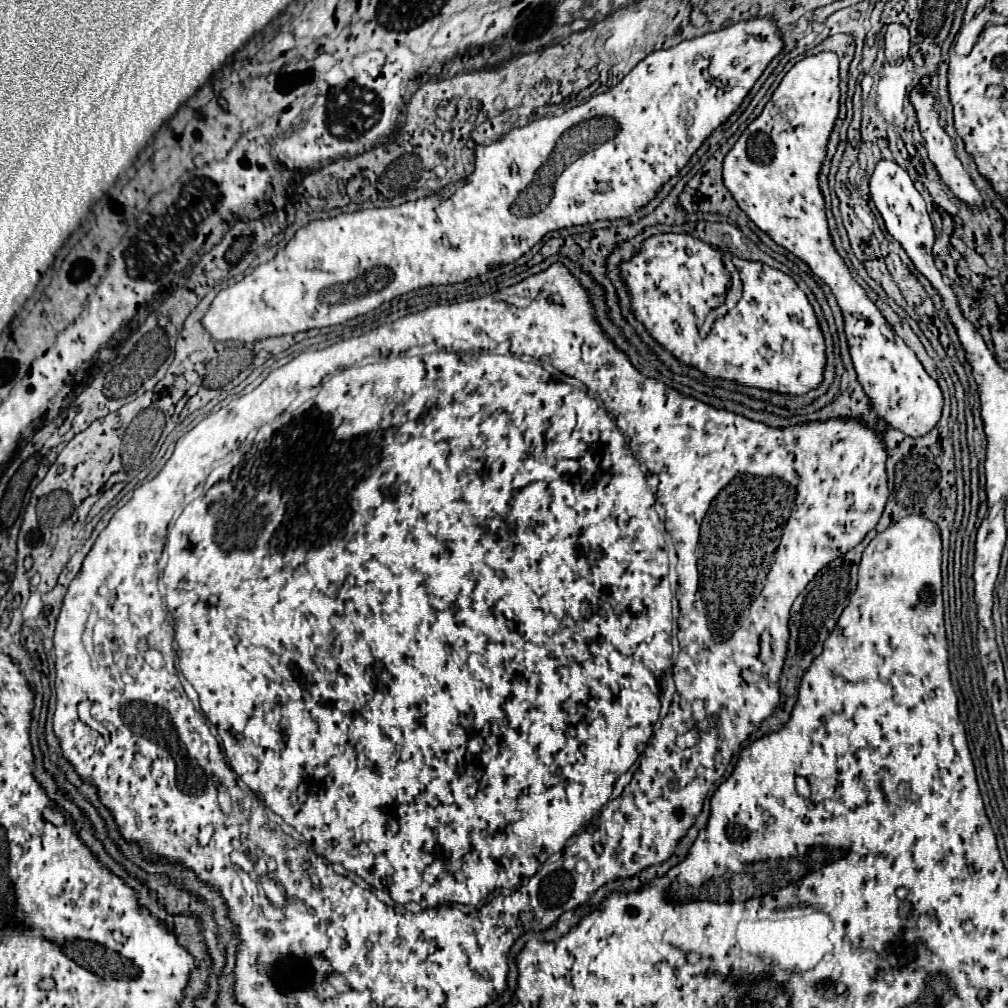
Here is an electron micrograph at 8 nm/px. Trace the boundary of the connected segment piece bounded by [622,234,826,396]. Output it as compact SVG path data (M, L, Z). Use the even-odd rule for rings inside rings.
M658 234L656 240L642 244L638 256L622 264L622 272L632 294L634 310L646 330L684 364L696 366L714 378L736 380L744 386L794 396L820 386L826 364L826 344L814 310L798 286L796 302L780 300L780 320L768 316L758 320L758 324L748 324L748 328L744 322L744 338L736 338L740 346L734 346L734 342L730 342L730 330L724 330L724 320L722 324L718 320L706 338L700 336L706 314L722 304L726 286L730 286L722 254L706 242L684 234Z

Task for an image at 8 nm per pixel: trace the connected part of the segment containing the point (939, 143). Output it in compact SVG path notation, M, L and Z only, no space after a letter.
M924 76L924 78L920 80L920 84L918 84L918 86L912 90L912 94L910 94L910 102L912 102L912 106L914 106L914 110L916 110L916 116L918 116L920 134L922 134L922 138L924 138L924 142L926 142L928 158L930 158L930 162L936 166L936 170L938 170L938 174L940 174L942 182L952 190L952 194L954 194L960 202L970 204L970 206L974 206L974 208L982 208L982 206L984 206L984 198L980 196L980 192L976 190L976 186L974 186L972 178L968 176L968 172L964 170L962 162L958 160L952 138L946 134L944 126L940 124L938 98L928 90L928 84L930 84L930 78L928 78L928 76Z

